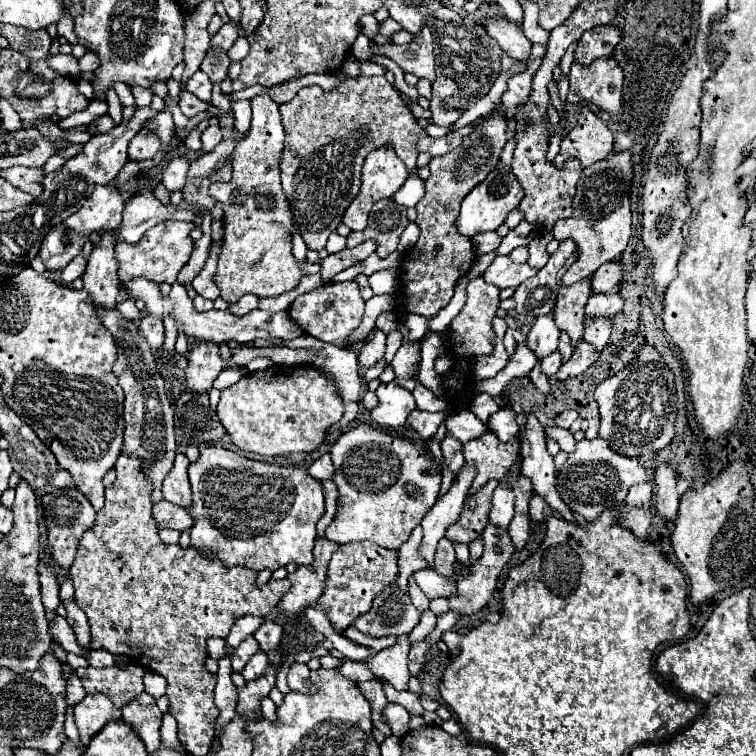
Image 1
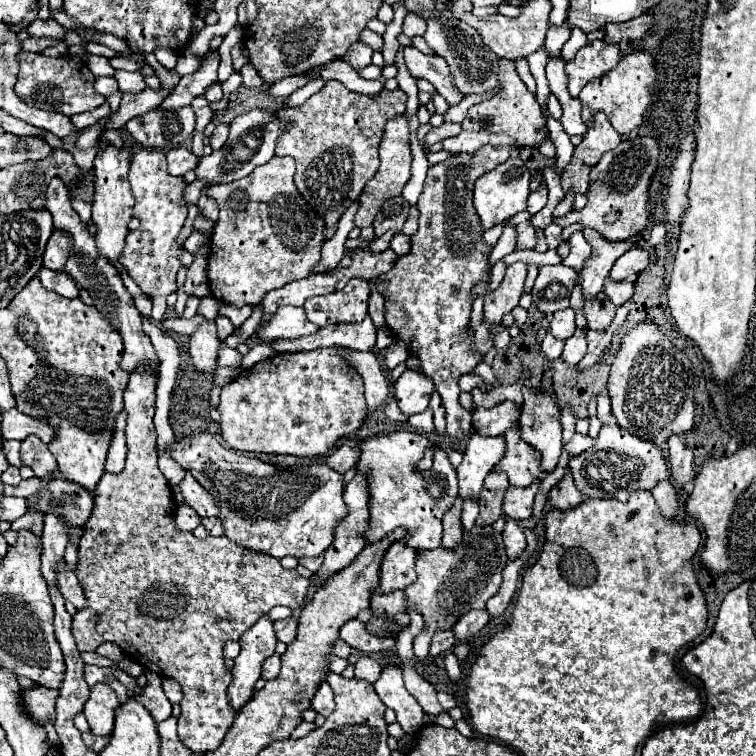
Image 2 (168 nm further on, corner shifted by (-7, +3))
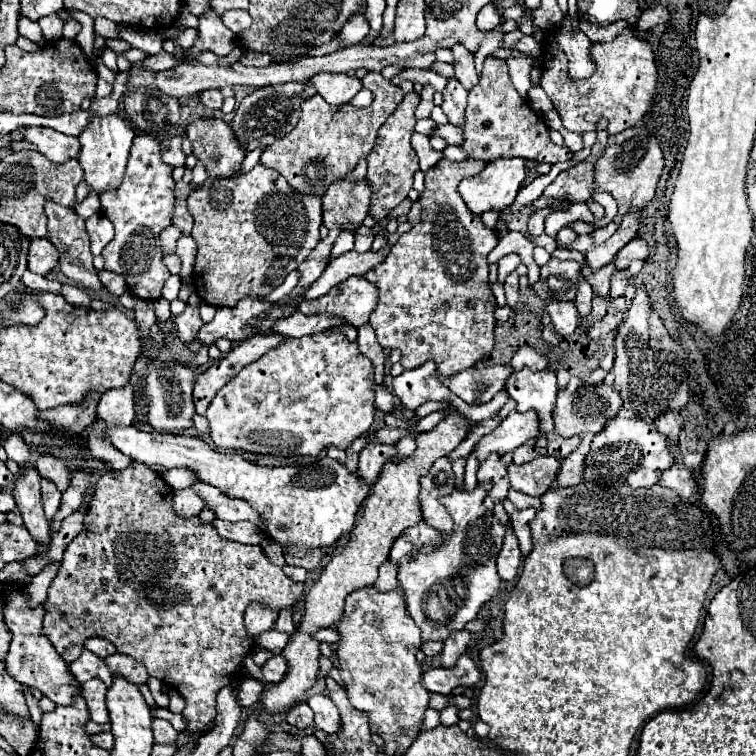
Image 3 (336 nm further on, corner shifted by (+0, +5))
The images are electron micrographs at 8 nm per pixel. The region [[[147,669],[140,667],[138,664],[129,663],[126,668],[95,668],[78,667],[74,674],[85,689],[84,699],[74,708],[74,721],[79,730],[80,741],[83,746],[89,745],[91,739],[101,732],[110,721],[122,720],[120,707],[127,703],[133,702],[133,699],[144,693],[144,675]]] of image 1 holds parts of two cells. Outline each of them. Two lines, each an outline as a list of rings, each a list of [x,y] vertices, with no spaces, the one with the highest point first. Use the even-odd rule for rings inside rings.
[[[129,663],[126,668],[78,667],[74,674],[77,674],[86,694],[102,693],[120,708],[144,693],[146,671],[138,664]]]
[[[102,693],[85,694],[84,699],[74,708],[74,717],[75,724],[79,730],[80,741],[83,746],[87,746],[91,743],[91,739],[106,727],[107,723],[122,720],[122,712],[121,708],[113,705],[113,702]]]

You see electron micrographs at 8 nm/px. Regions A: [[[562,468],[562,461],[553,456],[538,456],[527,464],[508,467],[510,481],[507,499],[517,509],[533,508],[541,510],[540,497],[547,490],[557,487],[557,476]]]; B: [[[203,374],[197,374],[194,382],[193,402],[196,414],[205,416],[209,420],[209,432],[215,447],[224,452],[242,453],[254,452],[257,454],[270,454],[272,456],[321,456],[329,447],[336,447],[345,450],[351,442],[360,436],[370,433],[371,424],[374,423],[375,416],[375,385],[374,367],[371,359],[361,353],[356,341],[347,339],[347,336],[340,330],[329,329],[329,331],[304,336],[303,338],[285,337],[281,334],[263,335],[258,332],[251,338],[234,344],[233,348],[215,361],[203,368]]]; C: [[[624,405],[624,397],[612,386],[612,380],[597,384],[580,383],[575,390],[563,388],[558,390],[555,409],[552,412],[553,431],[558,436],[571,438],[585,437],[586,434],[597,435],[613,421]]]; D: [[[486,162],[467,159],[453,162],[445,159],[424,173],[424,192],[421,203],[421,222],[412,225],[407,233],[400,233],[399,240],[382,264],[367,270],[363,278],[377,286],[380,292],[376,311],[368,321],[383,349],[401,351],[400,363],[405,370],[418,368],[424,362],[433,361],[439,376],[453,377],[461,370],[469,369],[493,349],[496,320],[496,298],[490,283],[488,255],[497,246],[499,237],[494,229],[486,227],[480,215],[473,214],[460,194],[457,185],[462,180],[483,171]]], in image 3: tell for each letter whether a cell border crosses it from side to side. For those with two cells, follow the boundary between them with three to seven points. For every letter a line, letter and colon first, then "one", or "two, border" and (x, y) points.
A: two, border (512, 488), (526, 493), (539, 497)
B: two, border (285, 337), (277, 345), (245, 365), (223, 385), (210, 401), (206, 409), (206, 416)
C: one
D: one

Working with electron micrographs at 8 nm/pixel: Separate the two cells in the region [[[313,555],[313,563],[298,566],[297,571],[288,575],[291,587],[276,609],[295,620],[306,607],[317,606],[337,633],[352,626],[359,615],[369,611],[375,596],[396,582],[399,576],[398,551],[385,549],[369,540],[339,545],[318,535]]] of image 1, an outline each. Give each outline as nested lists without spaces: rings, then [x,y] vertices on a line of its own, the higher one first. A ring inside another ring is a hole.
[[[324,535],[315,538],[314,560],[310,565],[298,566],[297,571],[288,575],[289,591],[283,595],[276,609],[295,620],[309,606],[317,606],[318,599],[326,586],[329,562],[340,545]]]
[[[369,540],[340,545],[330,559],[326,586],[317,608],[327,615],[333,629],[341,633],[352,626],[359,615],[369,611],[375,596],[396,582],[398,576],[398,551],[385,549]]]

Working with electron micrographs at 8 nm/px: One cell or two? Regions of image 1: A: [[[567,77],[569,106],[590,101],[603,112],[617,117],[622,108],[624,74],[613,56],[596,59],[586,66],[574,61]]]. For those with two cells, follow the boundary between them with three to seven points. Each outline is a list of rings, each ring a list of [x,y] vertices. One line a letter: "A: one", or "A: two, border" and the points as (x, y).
A: one

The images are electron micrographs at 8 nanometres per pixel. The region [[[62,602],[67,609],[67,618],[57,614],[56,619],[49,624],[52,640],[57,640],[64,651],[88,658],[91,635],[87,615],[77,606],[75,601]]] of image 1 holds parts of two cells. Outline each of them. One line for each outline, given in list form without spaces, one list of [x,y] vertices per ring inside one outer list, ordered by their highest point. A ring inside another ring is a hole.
[[[62,601],[66,611],[66,619],[69,626],[72,627],[73,632],[77,637],[77,642],[79,646],[85,652],[85,658],[88,658],[89,653],[89,642],[90,642],[90,625],[88,623],[88,618],[85,612],[83,612],[80,607],[77,606],[75,601]]]
[[[57,614],[56,619],[49,624],[48,628],[50,635],[52,635],[52,640],[57,640],[64,651],[75,653],[75,655],[78,655],[79,657],[85,656],[85,652],[83,652],[83,649],[79,646],[77,637],[73,632],[72,627],[69,626],[66,618]]]

